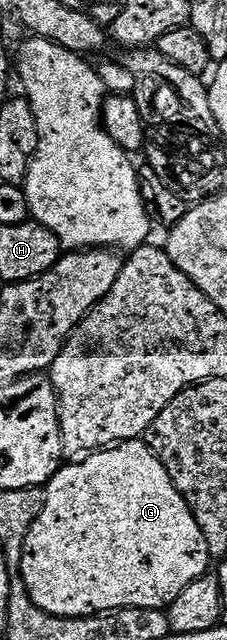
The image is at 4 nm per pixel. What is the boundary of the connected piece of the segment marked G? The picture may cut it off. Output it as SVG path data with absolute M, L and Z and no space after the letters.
M130 439L67 462L59 467L44 490L44 509L40 509L40 517L36 517L32 529L28 529L17 572L30 599L44 609L44 613L65 619L83 619L125 607L169 609L172 601L176 601L192 581L211 570L208 541L204 541L196 517L176 489L168 469L164 469L142 439Z

